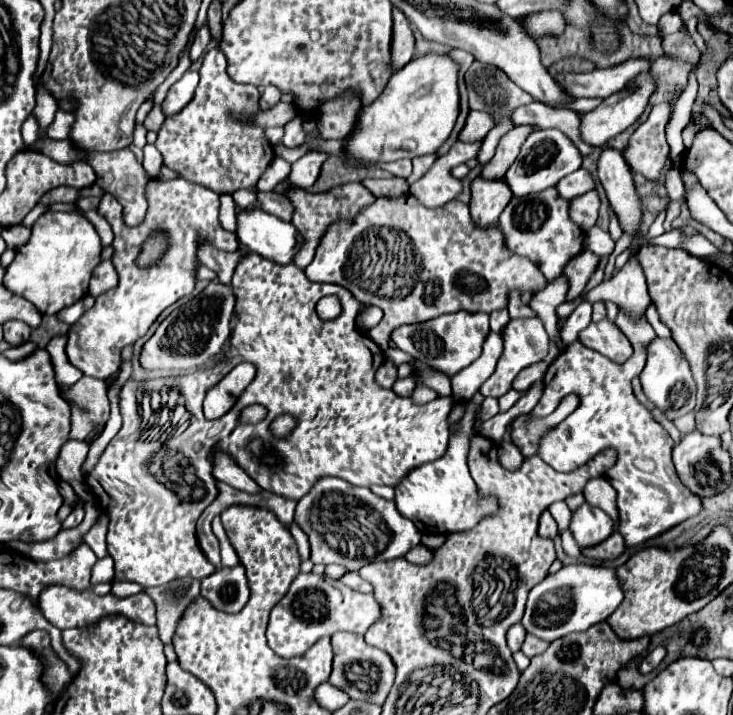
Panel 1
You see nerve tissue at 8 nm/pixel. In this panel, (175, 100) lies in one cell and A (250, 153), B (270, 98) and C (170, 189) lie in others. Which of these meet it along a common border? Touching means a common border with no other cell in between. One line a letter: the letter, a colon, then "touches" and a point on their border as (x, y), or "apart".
A: touches (191, 99)
B: apart
C: apart

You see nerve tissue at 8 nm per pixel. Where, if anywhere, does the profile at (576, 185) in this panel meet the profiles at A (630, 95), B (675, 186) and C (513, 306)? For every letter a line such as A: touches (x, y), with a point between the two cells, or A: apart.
A: apart
B: apart
C: apart

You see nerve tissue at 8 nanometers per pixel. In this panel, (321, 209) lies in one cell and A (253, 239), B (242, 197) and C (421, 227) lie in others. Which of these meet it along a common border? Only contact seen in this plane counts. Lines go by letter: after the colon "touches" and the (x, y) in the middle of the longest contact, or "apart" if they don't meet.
A: touches (302, 237)
B: apart
C: touches (332, 223)

